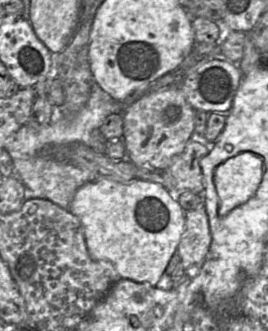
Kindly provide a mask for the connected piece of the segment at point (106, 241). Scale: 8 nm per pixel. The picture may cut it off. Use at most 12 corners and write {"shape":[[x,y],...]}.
{"shape":[[138,178],[76,191],[93,259],[157,287],[185,230],[176,193]]}

